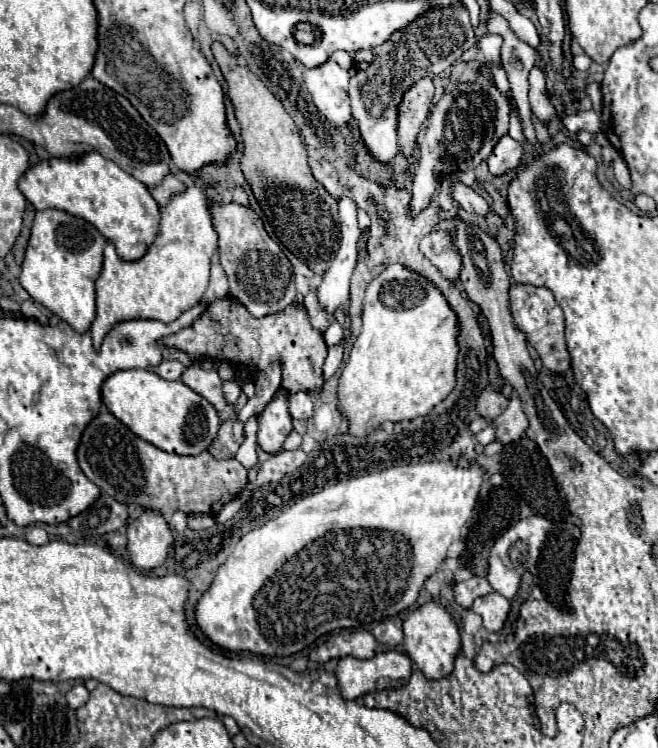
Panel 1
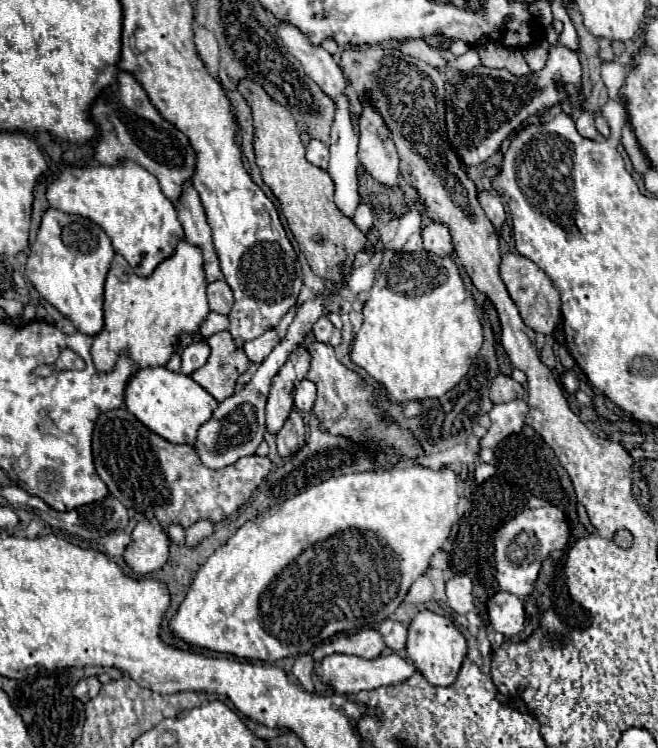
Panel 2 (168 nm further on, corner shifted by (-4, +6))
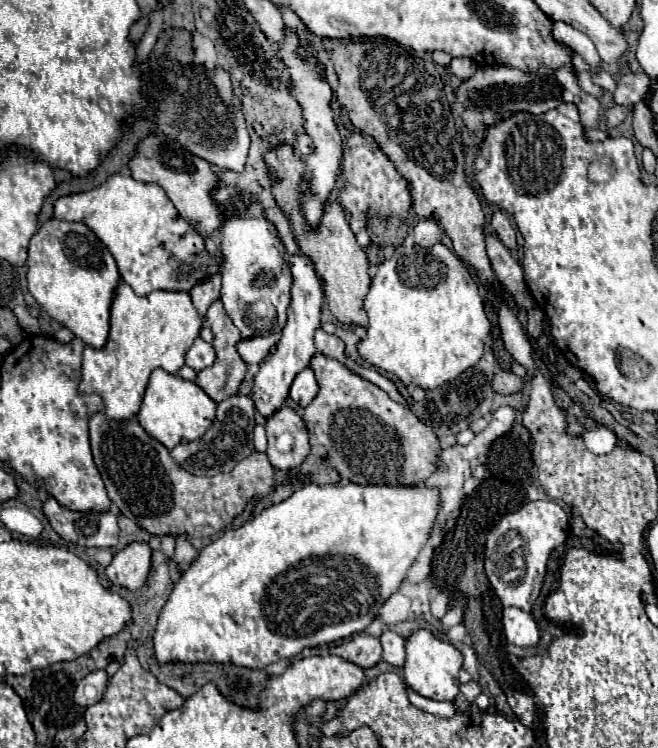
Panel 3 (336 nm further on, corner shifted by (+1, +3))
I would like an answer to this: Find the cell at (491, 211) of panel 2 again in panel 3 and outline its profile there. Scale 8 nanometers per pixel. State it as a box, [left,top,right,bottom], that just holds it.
[492,211,518,251]

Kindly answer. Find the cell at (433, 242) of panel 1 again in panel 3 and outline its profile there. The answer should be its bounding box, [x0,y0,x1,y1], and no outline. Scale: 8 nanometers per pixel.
[414,219,442,247]

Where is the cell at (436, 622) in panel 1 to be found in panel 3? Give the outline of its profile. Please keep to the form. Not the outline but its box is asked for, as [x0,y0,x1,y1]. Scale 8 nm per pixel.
[404,629,462,701]

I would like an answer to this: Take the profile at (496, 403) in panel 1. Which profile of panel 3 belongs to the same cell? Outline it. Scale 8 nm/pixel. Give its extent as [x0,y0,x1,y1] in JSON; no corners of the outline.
[492,371,524,393]

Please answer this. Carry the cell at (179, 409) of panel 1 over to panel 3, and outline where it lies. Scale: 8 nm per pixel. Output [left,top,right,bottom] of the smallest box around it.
[138,369,216,449]

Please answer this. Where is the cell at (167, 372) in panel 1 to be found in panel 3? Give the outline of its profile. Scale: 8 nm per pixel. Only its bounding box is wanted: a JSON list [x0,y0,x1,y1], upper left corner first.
[186,337,216,371]

